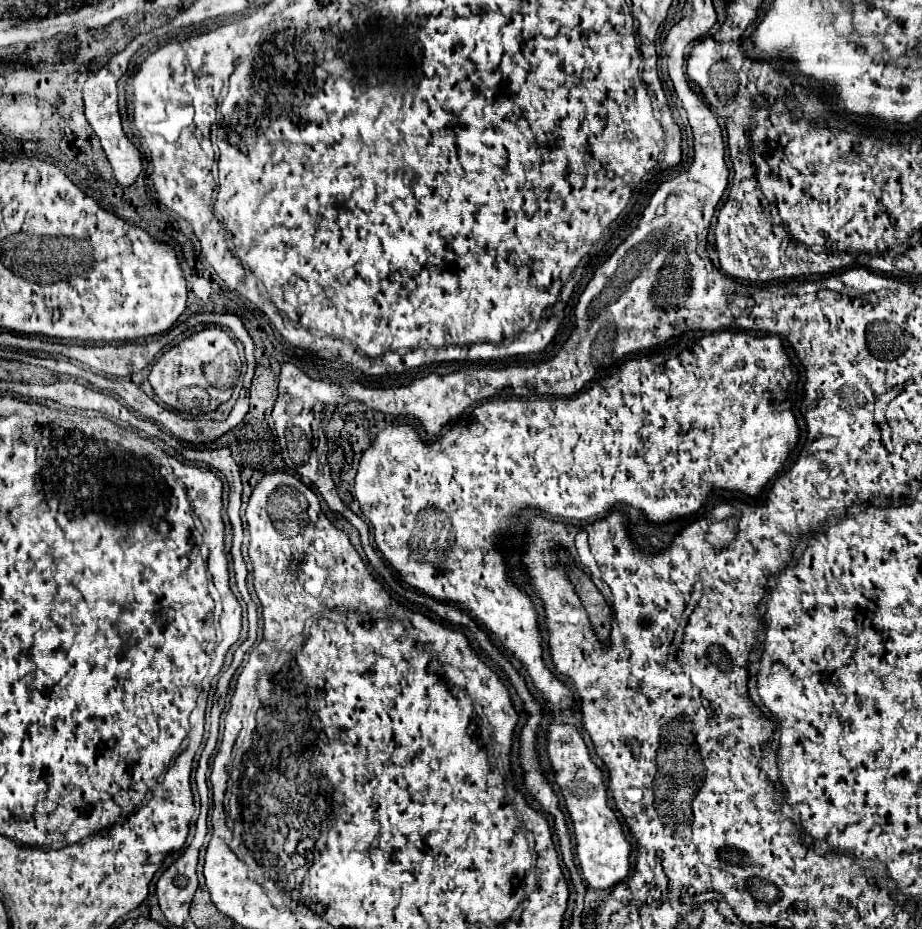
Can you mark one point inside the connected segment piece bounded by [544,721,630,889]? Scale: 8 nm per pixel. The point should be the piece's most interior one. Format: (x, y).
(602, 850)

